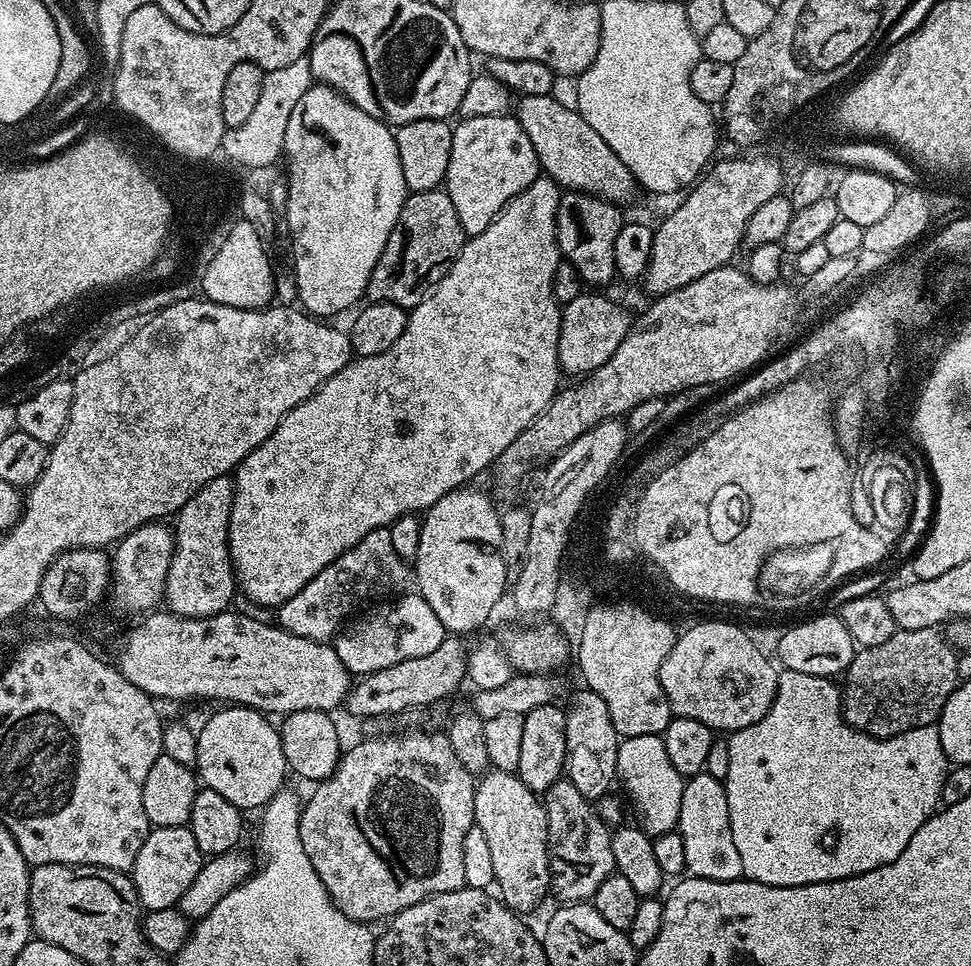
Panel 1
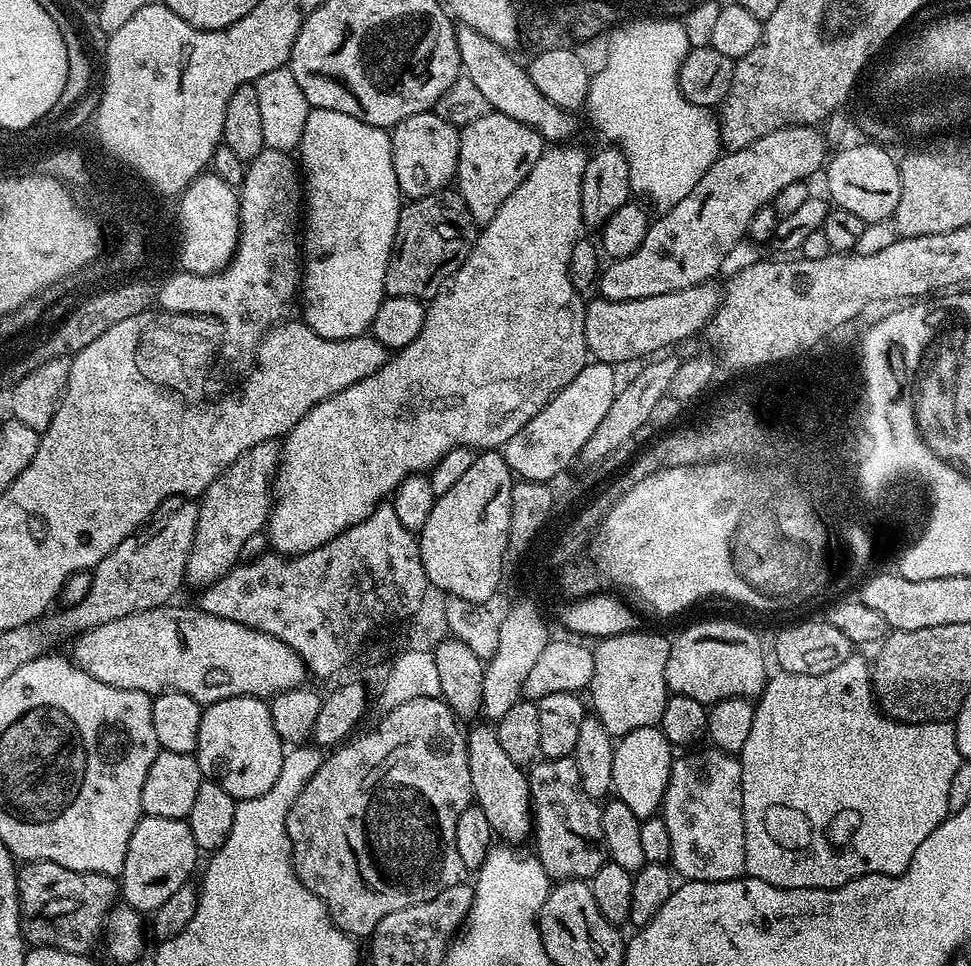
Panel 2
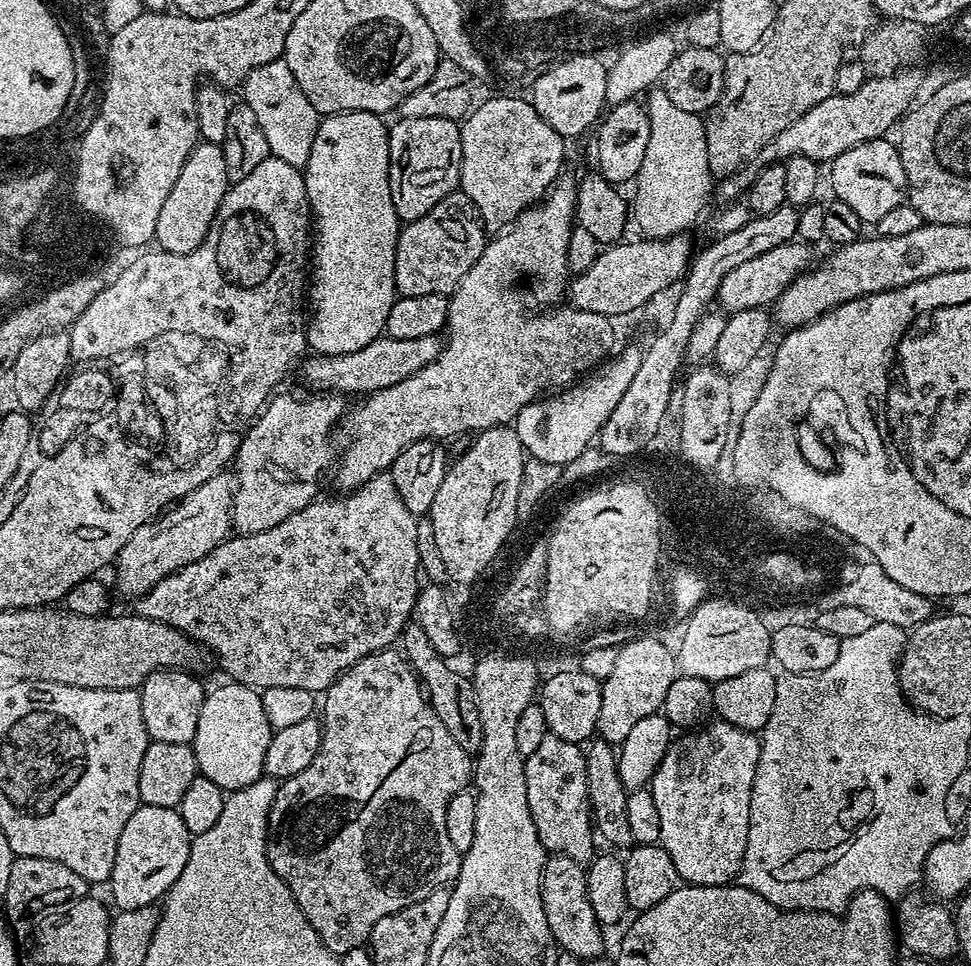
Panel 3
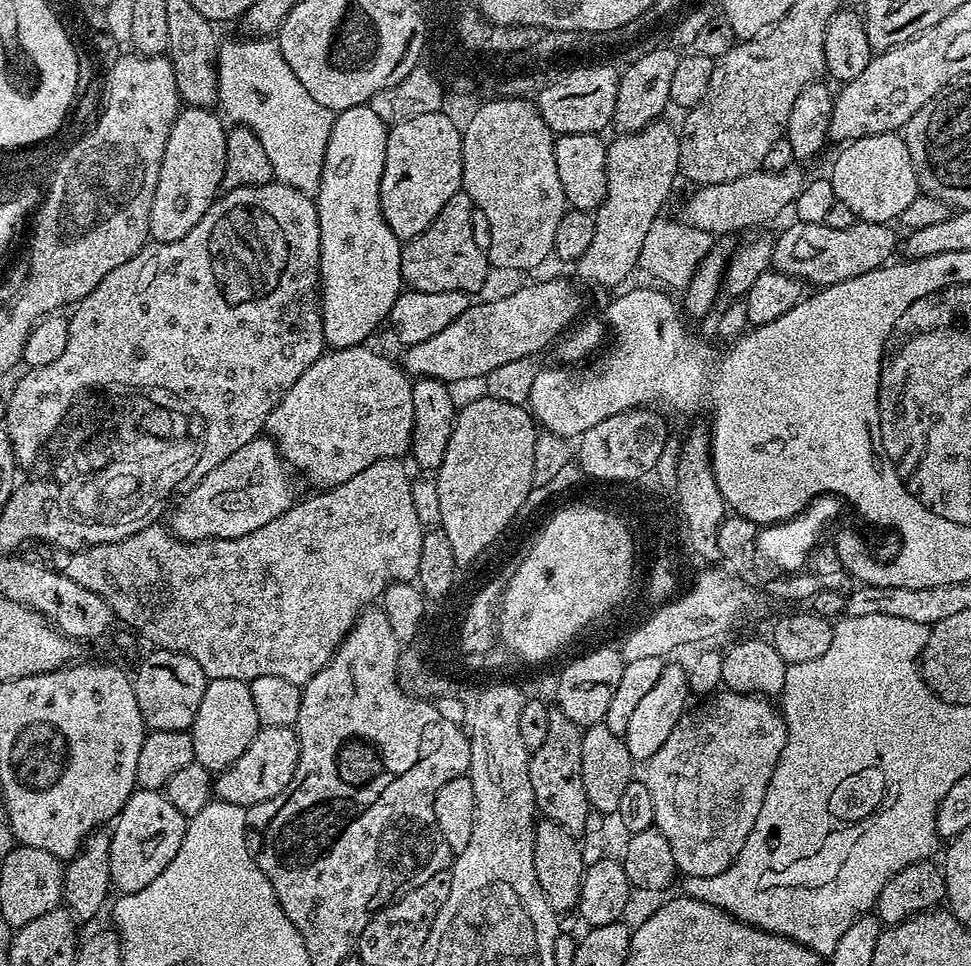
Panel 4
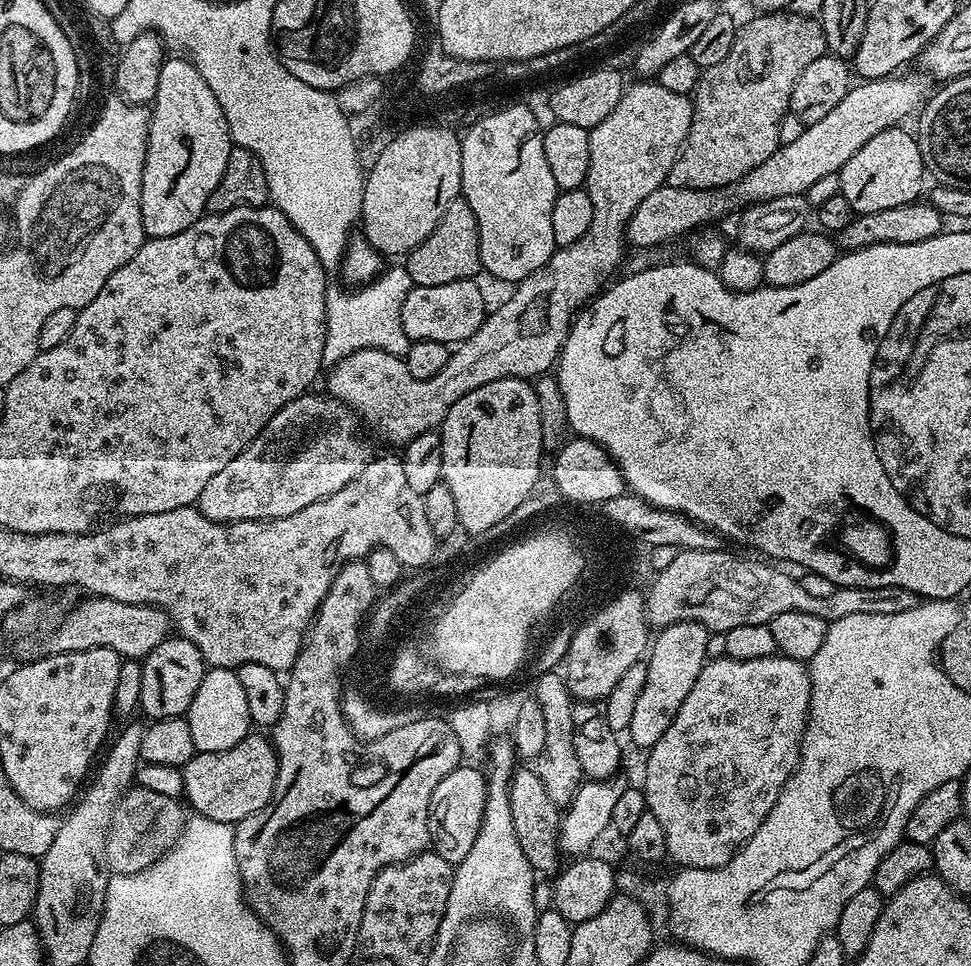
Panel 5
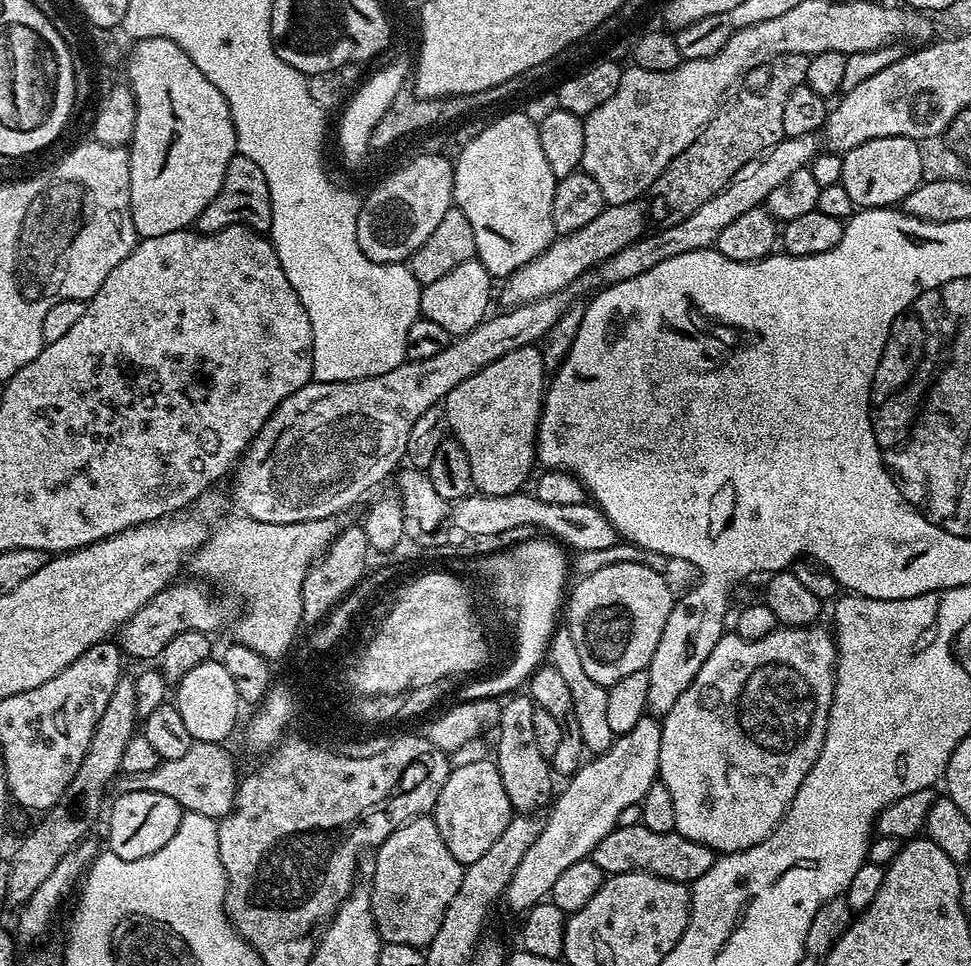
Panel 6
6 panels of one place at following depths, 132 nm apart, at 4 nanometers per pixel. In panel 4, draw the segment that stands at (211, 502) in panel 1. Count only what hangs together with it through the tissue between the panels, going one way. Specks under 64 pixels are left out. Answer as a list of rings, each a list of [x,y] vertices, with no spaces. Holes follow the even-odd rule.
[[[355,344],[325,351],[314,366],[310,366],[310,370],[306,370],[290,390],[286,390],[278,406],[274,406],[268,415],[266,432],[275,440],[280,457],[297,473],[308,472],[309,482],[317,484],[317,489],[337,488],[342,482],[350,482],[354,474],[362,474],[366,466],[374,466],[374,462],[379,460],[403,457],[411,449],[414,426],[412,380],[397,361],[395,364],[368,347]]]

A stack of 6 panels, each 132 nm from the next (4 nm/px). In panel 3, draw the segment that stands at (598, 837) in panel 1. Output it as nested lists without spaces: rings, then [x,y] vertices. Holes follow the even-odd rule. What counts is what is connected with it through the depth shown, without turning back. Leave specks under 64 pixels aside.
[[[550,734],[542,738],[542,743],[538,750],[534,750],[534,754],[526,757],[524,773],[530,818],[534,818],[534,830],[538,830],[538,838],[545,853],[574,858],[574,862],[587,865],[594,856],[594,825],[588,806],[584,754],[585,749],[581,745]]]

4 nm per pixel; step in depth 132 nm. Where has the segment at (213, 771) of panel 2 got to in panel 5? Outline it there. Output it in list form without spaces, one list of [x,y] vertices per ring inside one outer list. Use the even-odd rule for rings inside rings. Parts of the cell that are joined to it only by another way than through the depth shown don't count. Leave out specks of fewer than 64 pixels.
[[[209,667],[202,678],[202,686],[198,686],[198,694],[194,694],[194,702],[190,702],[186,719],[197,752],[230,750],[230,746],[238,746],[238,742],[245,740],[250,735],[250,710],[246,710],[246,694],[242,691],[242,682],[238,682],[236,671],[231,668]]]

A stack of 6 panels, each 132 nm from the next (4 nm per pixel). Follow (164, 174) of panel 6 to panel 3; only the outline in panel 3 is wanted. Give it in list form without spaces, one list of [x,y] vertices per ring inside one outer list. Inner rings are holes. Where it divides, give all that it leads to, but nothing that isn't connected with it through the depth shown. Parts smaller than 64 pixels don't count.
[[[197,143],[186,158],[170,194],[166,194],[166,202],[162,202],[162,210],[158,213],[155,243],[163,251],[174,254],[186,254],[197,248],[206,238],[218,206],[229,187],[223,147],[219,144]]]

